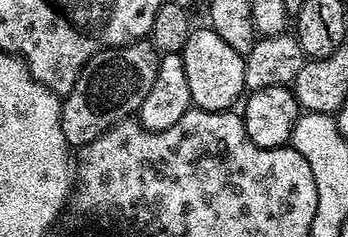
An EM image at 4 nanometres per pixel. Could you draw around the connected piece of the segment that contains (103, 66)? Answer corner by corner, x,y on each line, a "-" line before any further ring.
145,40
108,48
92,56
83,70
79,70
75,86
71,86
61,101
61,129
65,143
70,149
80,150
108,128
140,113
143,98
147,98
155,83
155,74
159,74
159,53

